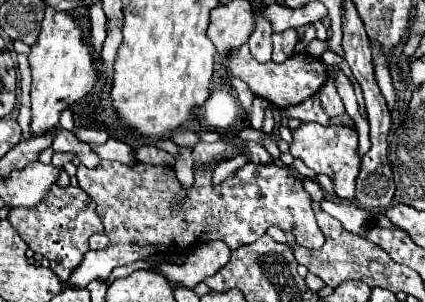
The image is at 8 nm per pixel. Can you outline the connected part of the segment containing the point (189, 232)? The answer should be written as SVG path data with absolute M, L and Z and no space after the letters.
M101 160L97 168L85 168L77 166L77 180L79 188L85 190L97 204L97 216L101 218L105 226L105 234L109 238L109 246L103 250L89 250L83 256L83 262L71 272L69 280L63 282L63 286L87 286L91 280L107 278L113 268L133 264L139 258L145 258L149 254L157 252L169 252L169 254L185 254L187 246L195 246L207 240L223 240L231 250L255 242L259 236L265 234L269 226L279 226L281 230L291 230L297 238L297 244L305 248L321 248L325 242L325 236L321 228L317 226L315 212L311 208L311 196L303 190L303 184L299 178L295 178L295 172L291 168L279 168L277 164L271 166L257 166L249 162L247 166L239 168L233 176L229 176L223 184L211 186L211 172L207 174L195 174L195 184L191 190L183 190L179 180L175 178L173 168L165 166L147 166L147 164L135 164L125 166L121 162L109 162Z

